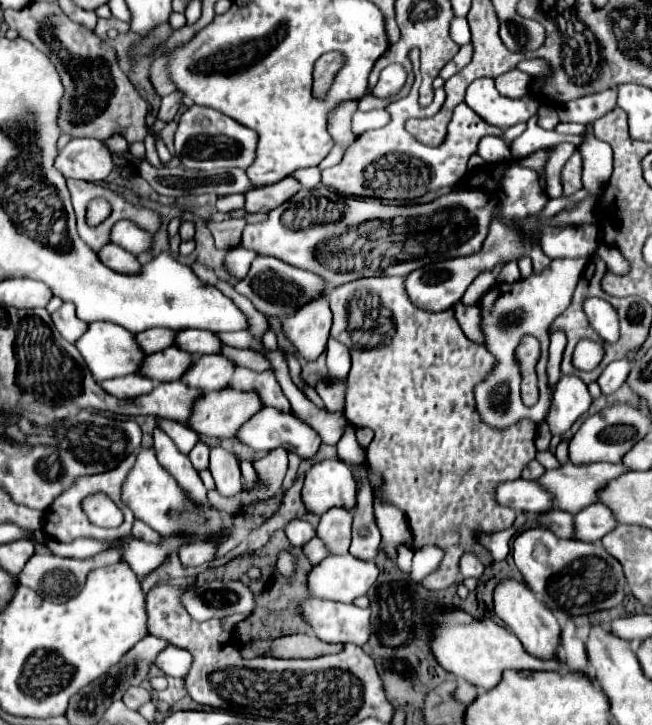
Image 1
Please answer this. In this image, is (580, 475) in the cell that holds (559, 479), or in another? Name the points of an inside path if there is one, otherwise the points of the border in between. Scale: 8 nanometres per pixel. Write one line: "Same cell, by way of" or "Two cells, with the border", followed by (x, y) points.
Same cell, by way of (580, 478)

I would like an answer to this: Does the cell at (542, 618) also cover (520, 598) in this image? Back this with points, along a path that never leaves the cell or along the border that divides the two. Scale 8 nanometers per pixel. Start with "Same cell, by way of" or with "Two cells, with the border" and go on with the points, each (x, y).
Same cell, by way of (534, 608)

